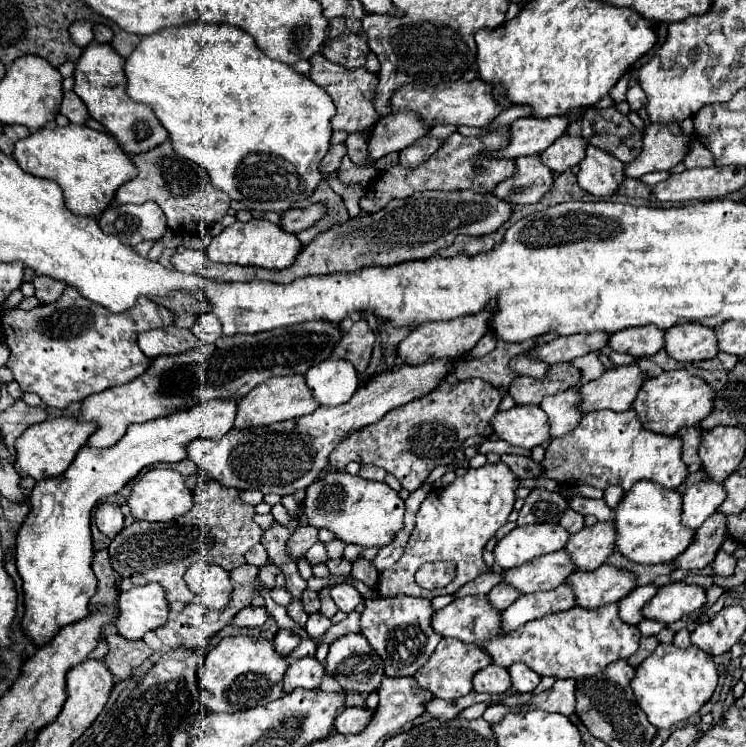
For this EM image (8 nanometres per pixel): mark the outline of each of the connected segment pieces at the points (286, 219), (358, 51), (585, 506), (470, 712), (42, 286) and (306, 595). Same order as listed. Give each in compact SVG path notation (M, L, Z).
M315 203L307 209L289 209L281 215L281 229L287 233L299 233L307 227L311 227L315 221L319 221L323 217L325 209L323 205Z
M343 35L337 41L331 41L331 45L327 45L323 53L331 63L343 65L345 69L357 69L365 65L369 47L367 41L359 35Z
M577 495L575 503L571 503L571 509L581 515L595 515L598 521L607 521L609 517L613 517L613 511L603 499L587 499Z
M479 703L479 705L473 705L473 707L467 707L459 713L459 717L465 717L465 719L481 719L483 713L485 713L487 705L485 703Z
M47 275L35 277L33 279L33 285L35 285L35 297L41 303L55 301L63 293L63 289L67 287L65 281L59 281L59 279L53 279L53 277L47 277Z
M305 590L303 592L302 603L307 613L312 614L317 612L320 605L318 592Z

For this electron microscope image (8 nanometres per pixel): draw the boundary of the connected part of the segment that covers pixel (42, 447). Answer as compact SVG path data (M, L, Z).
M59 417L59 419L53 419L53 421L43 421L43 423L31 425L19 437L19 441L15 441L15 451L17 451L15 471L21 477L33 477L35 481L41 481L45 473L49 477L61 475L73 463L79 447L85 445L85 441L89 439L89 435L93 431L95 431L93 423L77 421L75 417Z

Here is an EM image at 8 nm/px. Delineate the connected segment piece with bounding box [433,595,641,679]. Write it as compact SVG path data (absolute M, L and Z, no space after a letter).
M485 595L455 599L451 605L435 611L433 629L443 637L455 637L463 643L477 643L499 667L507 669L513 663L525 663L539 673L539 677L555 679L595 675L613 661L629 659L637 651L641 639L637 625L621 621L617 603L601 605L599 609L573 607L569 611L529 621L517 631L501 633L501 611L495 609Z

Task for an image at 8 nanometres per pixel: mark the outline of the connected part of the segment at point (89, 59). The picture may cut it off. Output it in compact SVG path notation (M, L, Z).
M91 41L83 49L75 65L73 91L83 99L83 103L89 109L89 115L109 129L109 133L117 139L117 143L125 153L145 153L161 145L163 141L167 141L169 133L161 125L161 121L155 117L149 105L131 101L131 97L127 95L127 79L125 79L123 67L125 67L125 57L115 53L115 49L109 43Z

